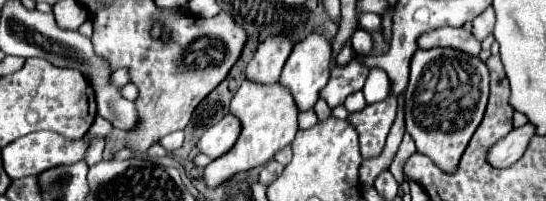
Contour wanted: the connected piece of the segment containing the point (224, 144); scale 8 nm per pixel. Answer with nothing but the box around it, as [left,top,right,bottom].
[198,114,242,160]

